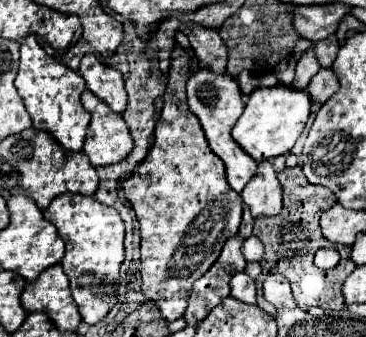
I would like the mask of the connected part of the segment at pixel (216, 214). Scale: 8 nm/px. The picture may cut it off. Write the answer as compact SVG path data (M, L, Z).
M177 45L173 49L173 65L169 71L165 105L161 111L161 119L155 127L153 147L145 161L135 169L135 173L121 183L125 199L133 207L141 227L141 289L143 295L159 307L165 321L175 321L185 313L193 283L205 273L205 269L209 269L217 261L225 241L237 235L243 207L241 195L235 193L225 179L223 161L211 151L199 119L187 107L185 83L191 69L199 69L199 61L195 57L189 57L187 51Z

